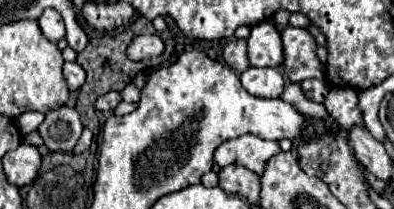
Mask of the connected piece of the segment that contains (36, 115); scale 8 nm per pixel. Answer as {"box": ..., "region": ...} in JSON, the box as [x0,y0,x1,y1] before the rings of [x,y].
{"box":[17,112,45,134],"region":[[[25,112],[25,114],[21,114],[17,118],[17,124],[19,124],[19,128],[21,128],[23,134],[29,134],[29,132],[33,132],[33,130],[39,128],[39,124],[43,122],[43,118],[45,116],[41,112]]]}

